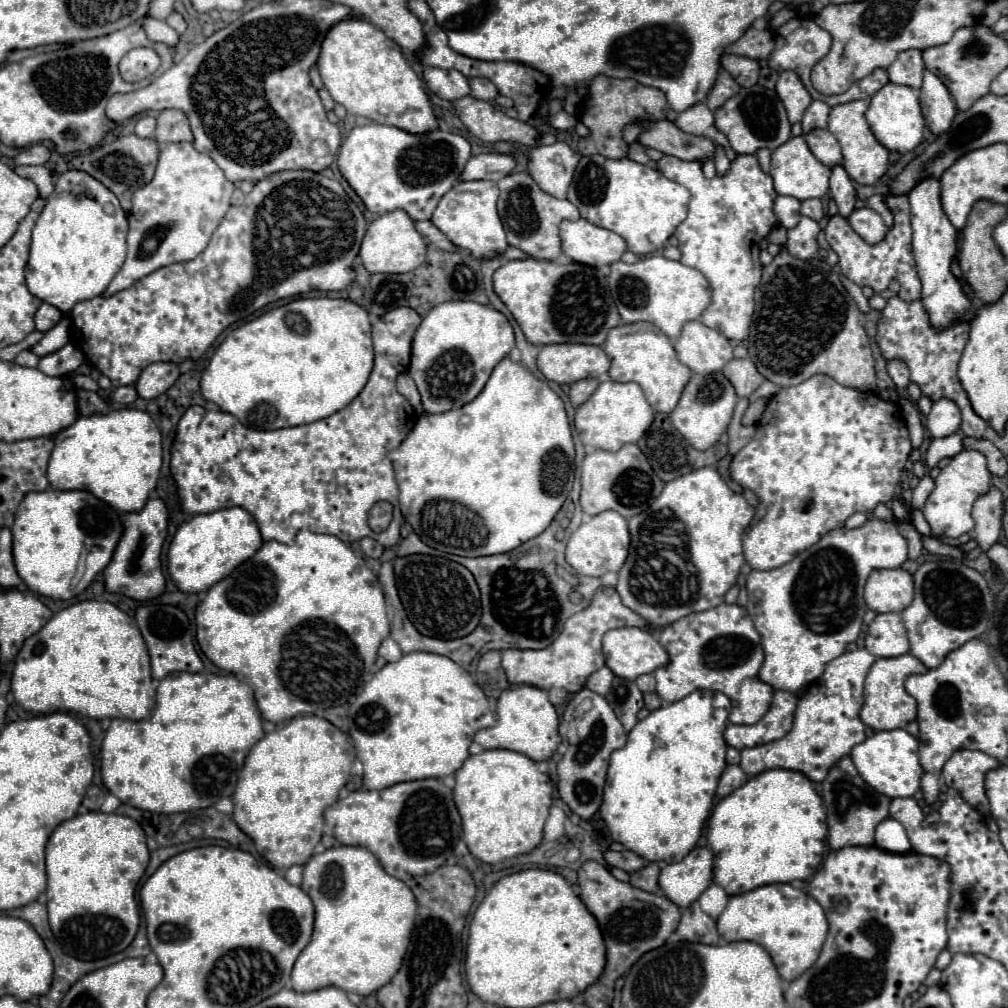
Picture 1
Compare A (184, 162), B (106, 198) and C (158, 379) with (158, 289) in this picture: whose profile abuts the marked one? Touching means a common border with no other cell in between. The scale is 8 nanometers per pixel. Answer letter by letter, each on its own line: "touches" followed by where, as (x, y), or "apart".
A: touches (175, 261)
B: touches (82, 300)
C: touches (152, 363)

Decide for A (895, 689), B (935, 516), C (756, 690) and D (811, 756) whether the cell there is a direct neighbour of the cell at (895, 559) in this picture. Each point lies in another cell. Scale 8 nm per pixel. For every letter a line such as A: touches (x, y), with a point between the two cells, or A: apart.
A: apart
B: apart
C: touches (762, 649)
D: touches (824, 668)

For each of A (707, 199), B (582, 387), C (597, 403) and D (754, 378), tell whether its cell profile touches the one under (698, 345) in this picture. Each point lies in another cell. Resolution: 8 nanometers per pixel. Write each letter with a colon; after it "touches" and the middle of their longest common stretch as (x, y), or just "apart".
A: touches (714, 329)
B: apart
C: apart
D: touches (727, 363)

